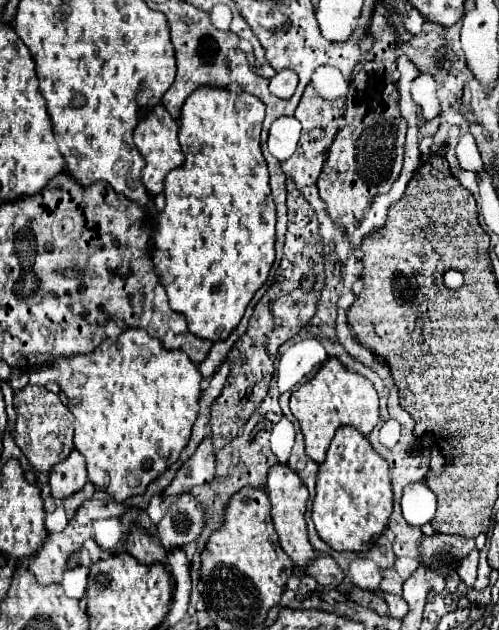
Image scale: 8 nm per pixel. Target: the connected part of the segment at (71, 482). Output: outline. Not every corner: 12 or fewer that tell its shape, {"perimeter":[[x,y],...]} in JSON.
{"perimeter":[[72,450],[50,474],[50,496],[70,498],[88,482],[84,456]]}

